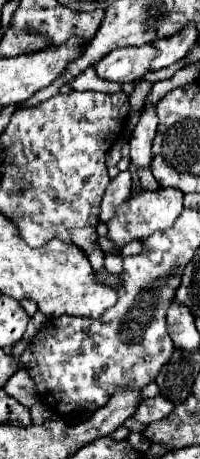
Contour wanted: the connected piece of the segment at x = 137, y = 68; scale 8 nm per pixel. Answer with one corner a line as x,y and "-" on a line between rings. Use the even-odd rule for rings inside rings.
151,44
115,48
101,62
95,64
95,72
103,80
111,82
135,82
139,76
149,72
151,60
157,56

